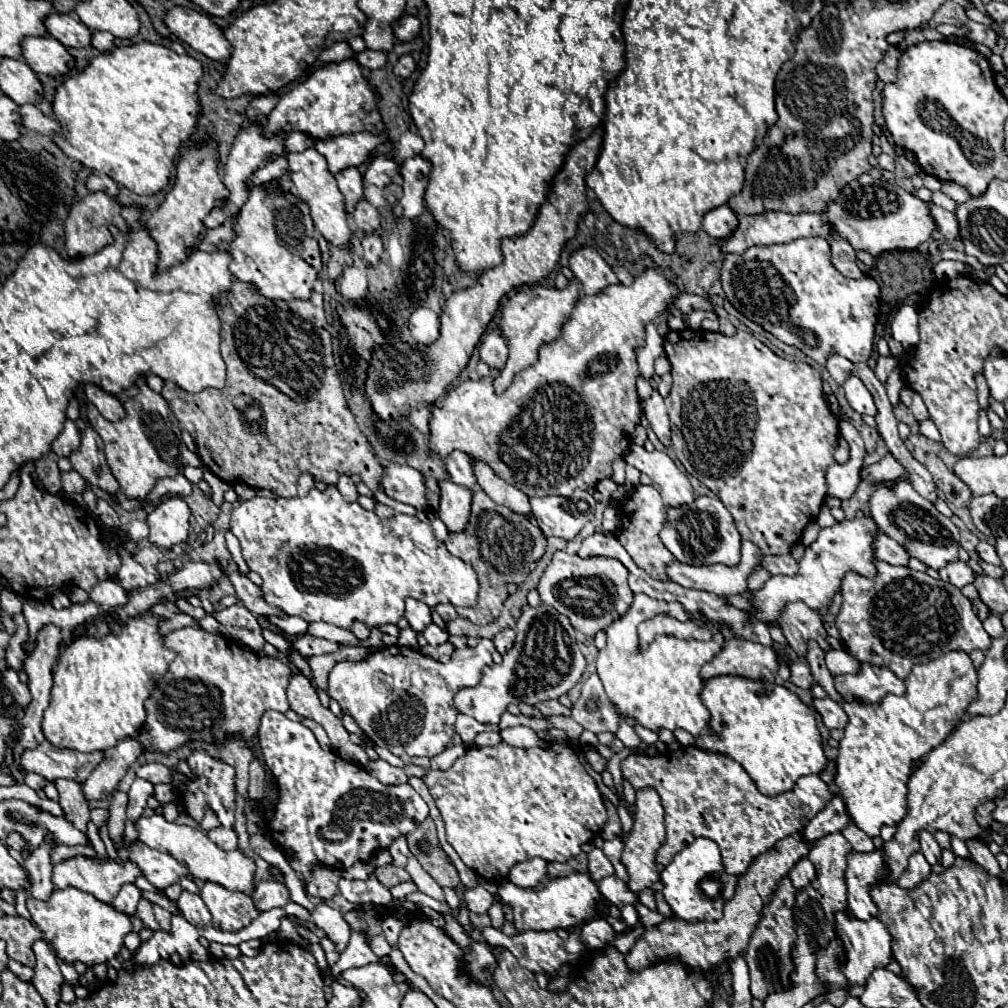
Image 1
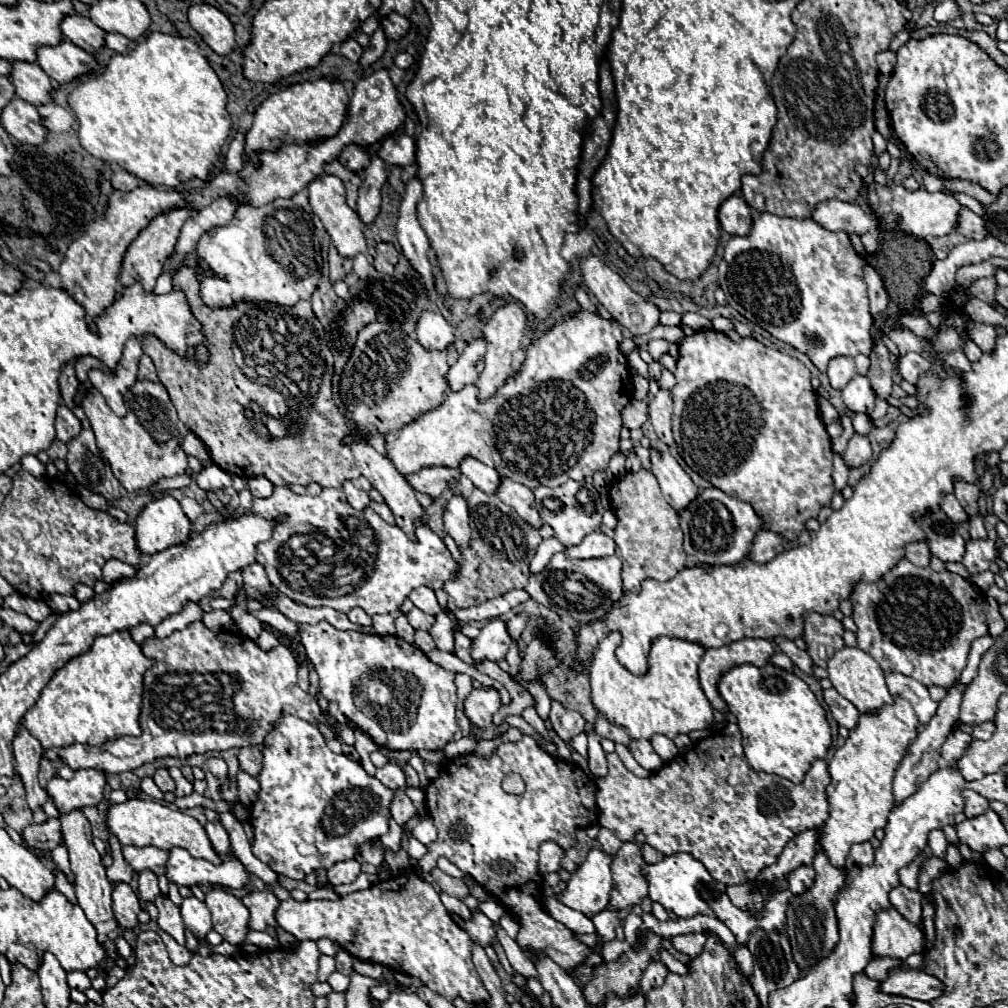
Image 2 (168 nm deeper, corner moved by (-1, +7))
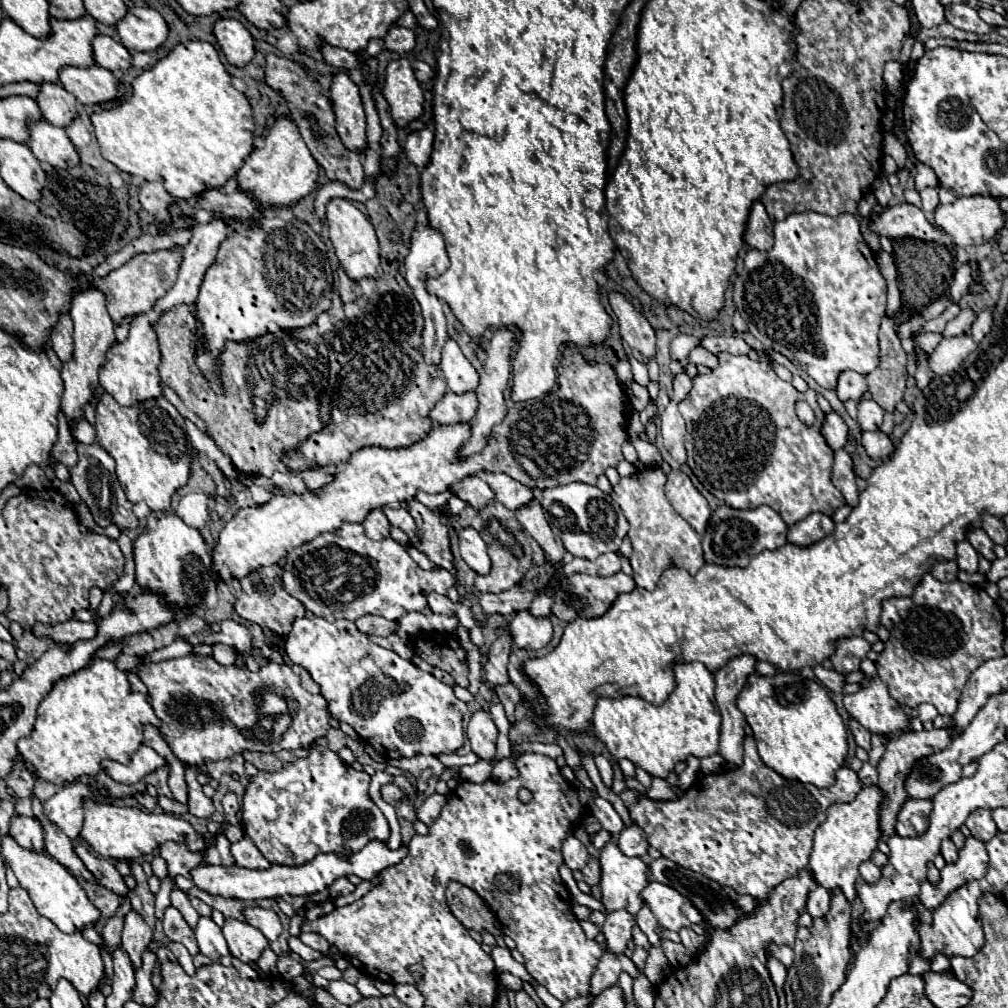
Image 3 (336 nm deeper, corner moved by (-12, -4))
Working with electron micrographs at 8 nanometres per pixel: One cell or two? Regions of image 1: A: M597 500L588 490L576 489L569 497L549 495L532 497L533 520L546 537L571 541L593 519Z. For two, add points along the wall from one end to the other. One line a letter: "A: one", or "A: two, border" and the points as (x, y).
A: one

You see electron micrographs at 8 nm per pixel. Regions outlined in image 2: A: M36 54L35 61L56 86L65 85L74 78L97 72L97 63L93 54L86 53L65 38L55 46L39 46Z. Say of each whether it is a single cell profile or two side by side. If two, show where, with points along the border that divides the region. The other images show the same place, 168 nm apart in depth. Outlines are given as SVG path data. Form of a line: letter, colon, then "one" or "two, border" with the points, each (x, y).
A: one

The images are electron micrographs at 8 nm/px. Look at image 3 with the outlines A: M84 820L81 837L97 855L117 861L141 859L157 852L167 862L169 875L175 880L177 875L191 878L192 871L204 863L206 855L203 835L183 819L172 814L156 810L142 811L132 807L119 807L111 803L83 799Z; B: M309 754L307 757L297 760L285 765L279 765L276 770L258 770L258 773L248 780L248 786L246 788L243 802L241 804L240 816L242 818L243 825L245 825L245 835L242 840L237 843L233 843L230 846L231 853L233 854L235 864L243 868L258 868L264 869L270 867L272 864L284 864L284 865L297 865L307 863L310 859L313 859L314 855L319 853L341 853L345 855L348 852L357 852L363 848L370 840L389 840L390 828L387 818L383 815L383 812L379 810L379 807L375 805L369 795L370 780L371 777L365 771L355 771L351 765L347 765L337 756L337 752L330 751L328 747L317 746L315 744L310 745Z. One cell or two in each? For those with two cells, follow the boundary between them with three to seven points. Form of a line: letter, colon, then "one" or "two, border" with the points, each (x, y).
A: two, border (204, 849), (193, 850), (185, 843), (169, 840), (164, 842), (156, 851)
B: two, border (245, 833), (257, 849), (271, 864)

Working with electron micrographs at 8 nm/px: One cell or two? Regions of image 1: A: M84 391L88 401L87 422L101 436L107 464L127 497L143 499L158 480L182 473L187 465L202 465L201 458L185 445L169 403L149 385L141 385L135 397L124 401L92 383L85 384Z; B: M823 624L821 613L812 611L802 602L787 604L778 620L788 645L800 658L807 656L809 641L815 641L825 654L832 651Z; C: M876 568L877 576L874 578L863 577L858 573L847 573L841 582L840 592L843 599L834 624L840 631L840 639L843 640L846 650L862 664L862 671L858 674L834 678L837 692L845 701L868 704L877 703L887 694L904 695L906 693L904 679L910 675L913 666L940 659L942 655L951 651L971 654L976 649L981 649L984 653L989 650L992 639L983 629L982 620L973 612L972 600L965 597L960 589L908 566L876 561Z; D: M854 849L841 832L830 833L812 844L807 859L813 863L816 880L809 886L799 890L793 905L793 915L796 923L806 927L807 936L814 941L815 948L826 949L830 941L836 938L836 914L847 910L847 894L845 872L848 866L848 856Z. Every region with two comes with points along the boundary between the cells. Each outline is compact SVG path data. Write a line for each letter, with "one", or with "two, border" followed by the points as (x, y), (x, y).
A: two, border (123, 401), (125, 413), (115, 421), (106, 418), (88, 402)
B: one
C: two, border (862, 664), (867, 662), (873, 666), (886, 666), (903, 680)
D: one

